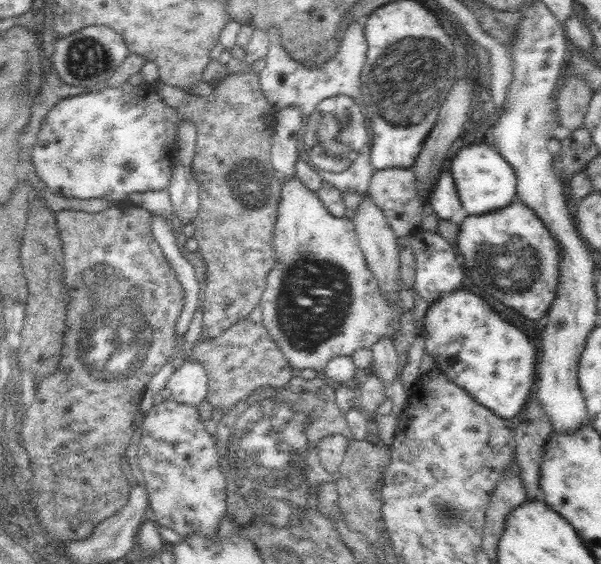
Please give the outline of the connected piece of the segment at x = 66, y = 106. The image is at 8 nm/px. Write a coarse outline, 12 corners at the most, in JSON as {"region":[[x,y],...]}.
{"region":[[153,84],[59,101],[32,148],[59,196],[168,189],[176,107]]}

